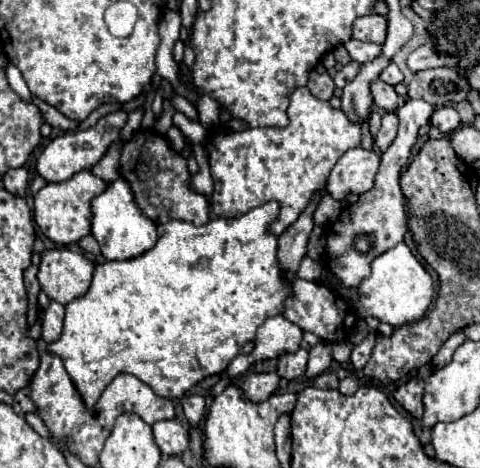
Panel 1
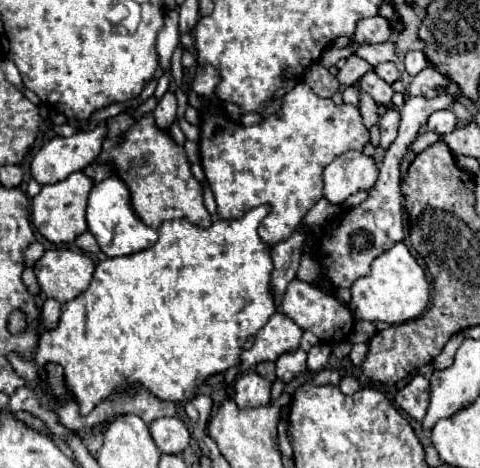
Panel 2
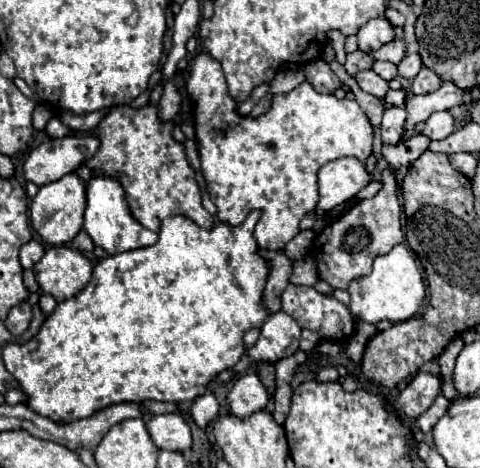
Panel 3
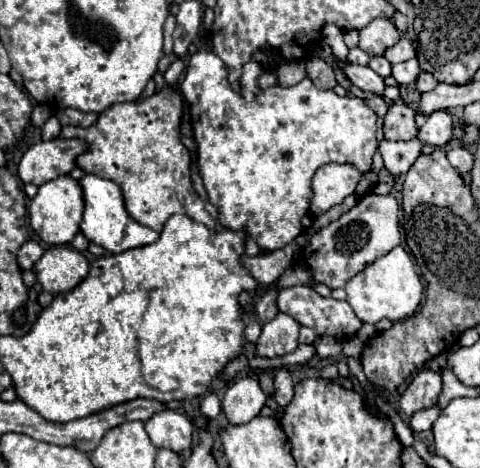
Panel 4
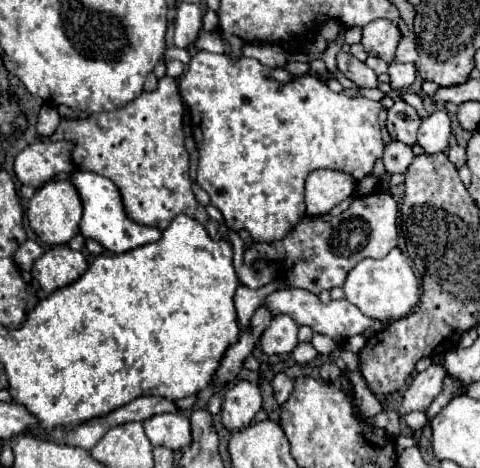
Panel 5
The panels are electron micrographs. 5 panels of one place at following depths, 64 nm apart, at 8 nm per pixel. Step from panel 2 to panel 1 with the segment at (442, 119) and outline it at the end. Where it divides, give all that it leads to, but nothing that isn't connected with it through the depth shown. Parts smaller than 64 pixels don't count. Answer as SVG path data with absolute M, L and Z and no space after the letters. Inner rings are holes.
M442 106L442 108L434 110L430 124L436 126L442 134L452 134L460 126L460 114L452 106Z

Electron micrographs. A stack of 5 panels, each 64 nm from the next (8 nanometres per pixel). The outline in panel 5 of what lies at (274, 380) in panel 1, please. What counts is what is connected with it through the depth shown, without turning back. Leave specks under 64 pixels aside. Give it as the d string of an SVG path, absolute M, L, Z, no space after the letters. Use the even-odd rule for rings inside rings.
M240 380L232 386L222 402L222 422L224 426L234 432L242 426L248 426L256 412L262 408L262 394L260 388L248 380Z

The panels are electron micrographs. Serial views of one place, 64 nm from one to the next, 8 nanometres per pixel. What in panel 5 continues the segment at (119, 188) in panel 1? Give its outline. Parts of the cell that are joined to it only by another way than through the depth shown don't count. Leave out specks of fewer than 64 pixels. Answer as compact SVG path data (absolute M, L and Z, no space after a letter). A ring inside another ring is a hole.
M76 170L72 174L72 182L74 182L74 186L76 186L76 190L78 190L80 198L82 198L82 204L84 204L84 216L82 216L82 222L80 222L80 234L84 238L92 238L92 240L100 242L106 250L110 250L114 254L128 252L132 248L156 242L160 238L158 228L136 224L134 220L130 220L126 216L124 206L122 206L120 190L116 188L116 184L112 180L108 180L108 178L100 176L100 174L94 174L94 172Z

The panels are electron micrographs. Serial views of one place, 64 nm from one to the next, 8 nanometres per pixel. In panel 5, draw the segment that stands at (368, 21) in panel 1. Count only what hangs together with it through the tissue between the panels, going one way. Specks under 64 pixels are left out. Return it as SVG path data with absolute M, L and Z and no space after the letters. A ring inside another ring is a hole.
M374 20L362 28L362 46L370 56L380 56L382 60L392 62L400 36L398 26L390 20Z

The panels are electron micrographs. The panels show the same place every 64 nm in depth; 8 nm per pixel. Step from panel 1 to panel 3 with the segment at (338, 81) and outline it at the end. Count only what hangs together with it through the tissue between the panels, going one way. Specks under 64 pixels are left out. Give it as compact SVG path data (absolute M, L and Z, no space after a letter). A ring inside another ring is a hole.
M356 50L352 54L348 54L348 60L344 64L346 72L350 76L356 76L356 72L362 72L362 70L370 70L372 68L372 58L368 54L364 54L362 50Z

